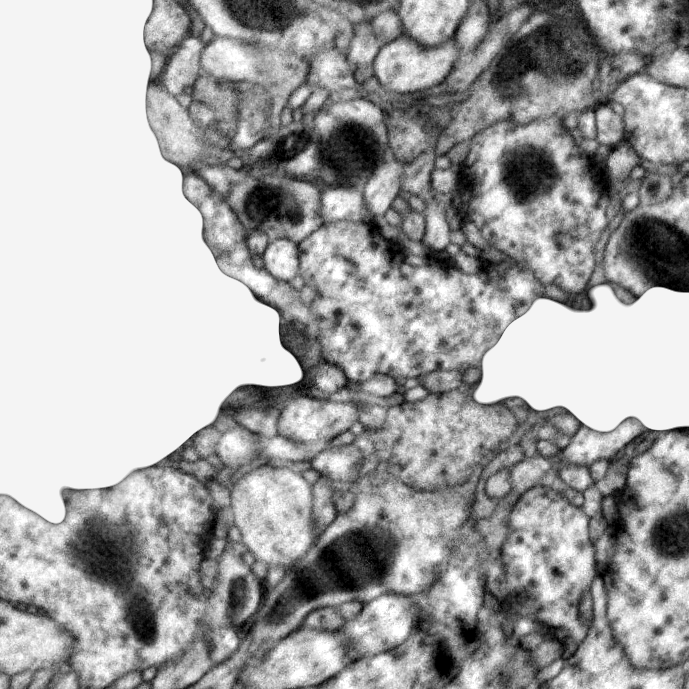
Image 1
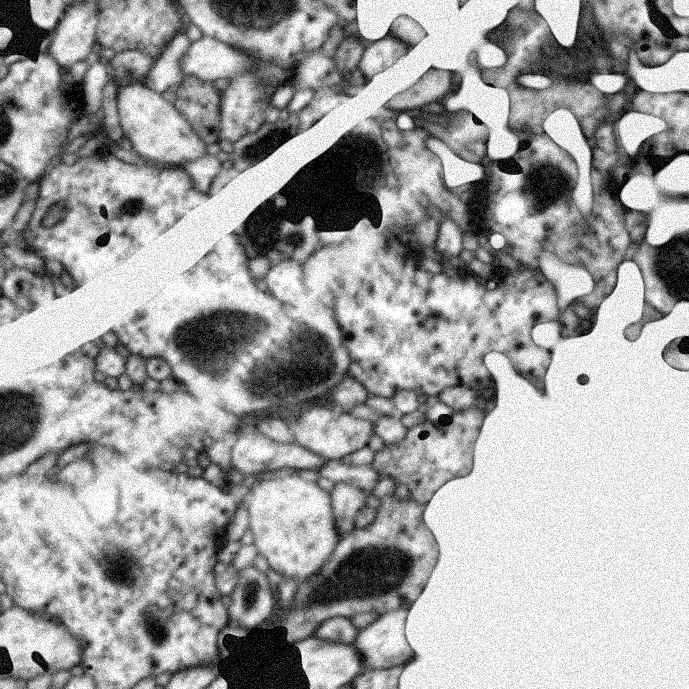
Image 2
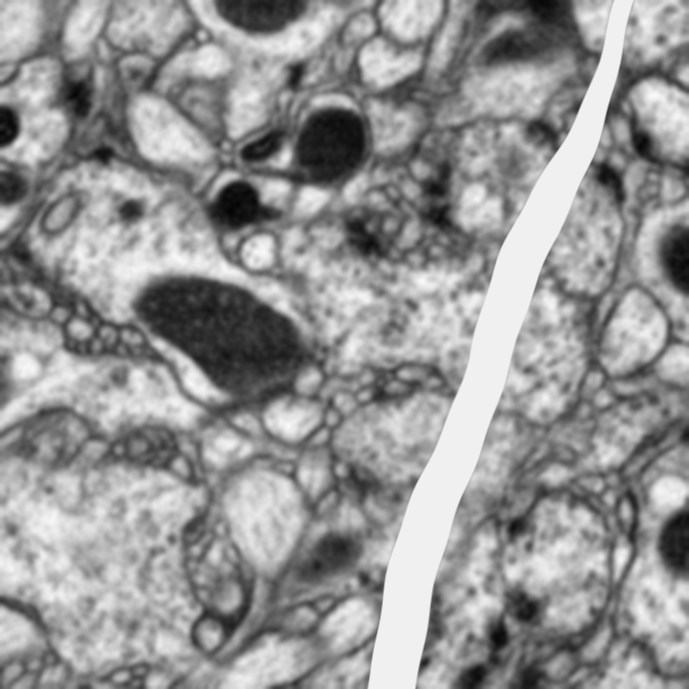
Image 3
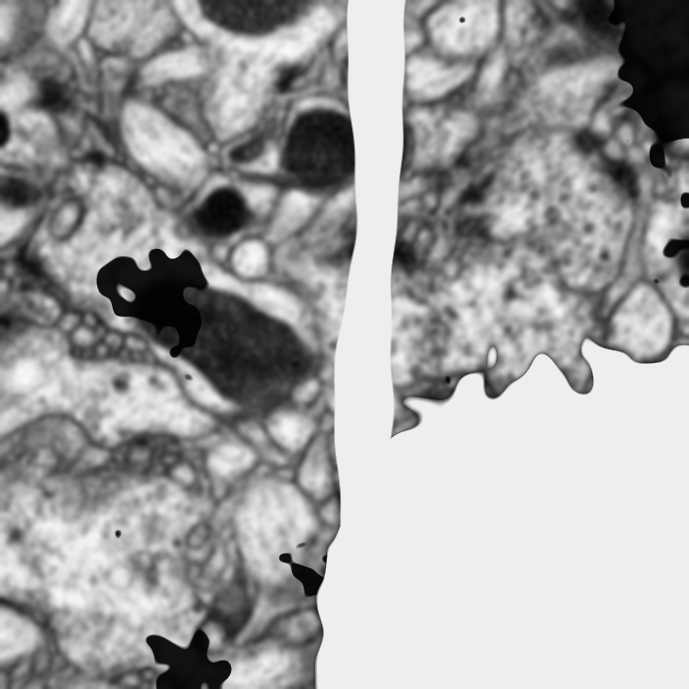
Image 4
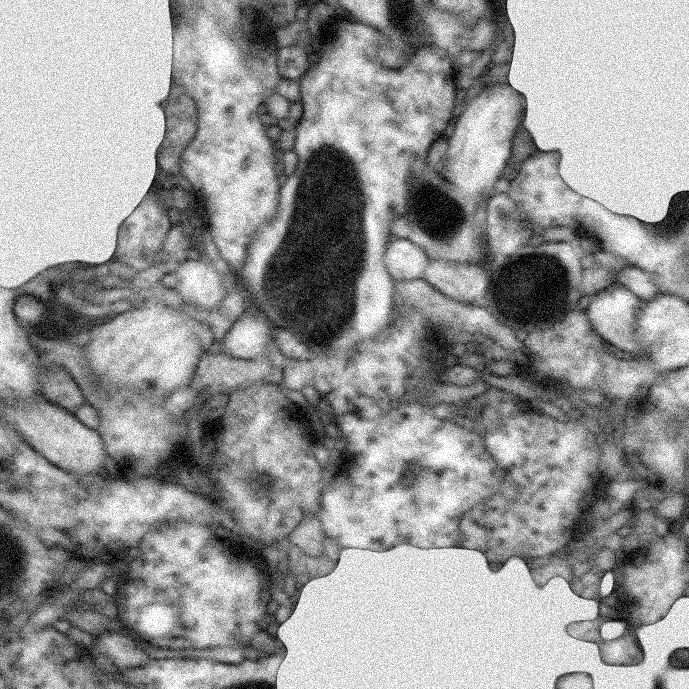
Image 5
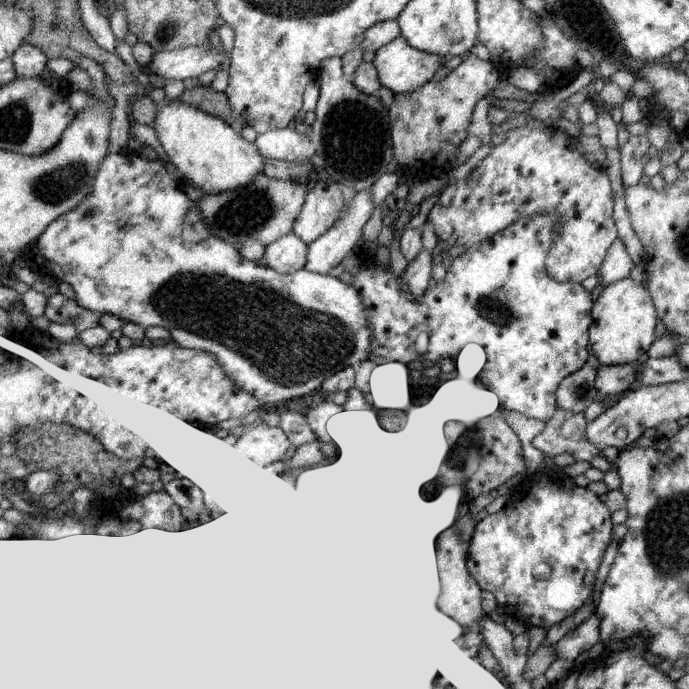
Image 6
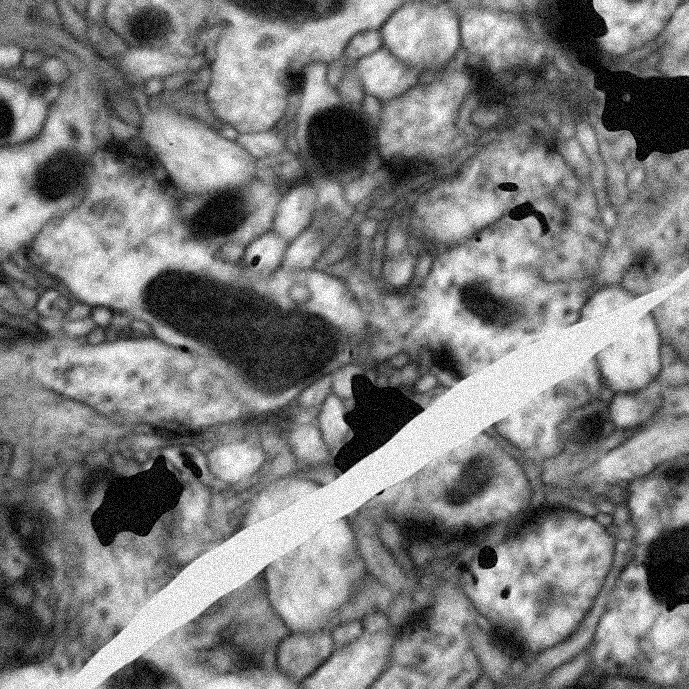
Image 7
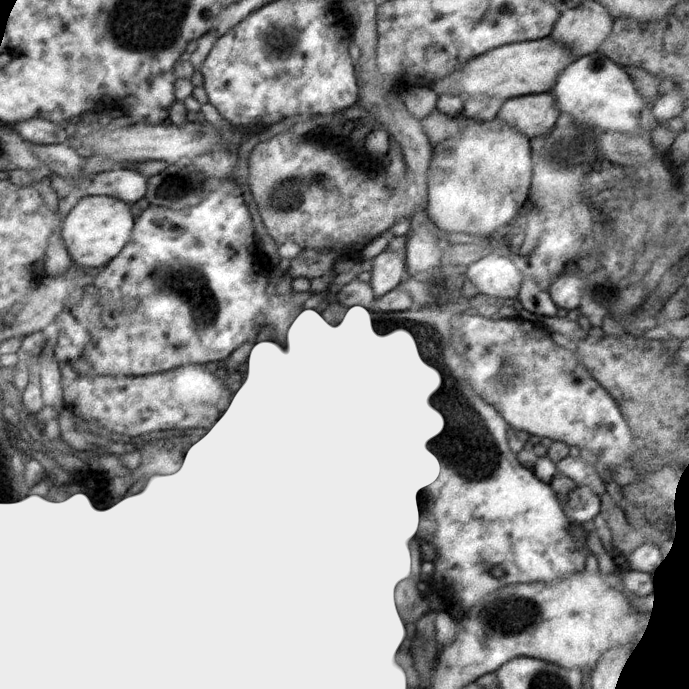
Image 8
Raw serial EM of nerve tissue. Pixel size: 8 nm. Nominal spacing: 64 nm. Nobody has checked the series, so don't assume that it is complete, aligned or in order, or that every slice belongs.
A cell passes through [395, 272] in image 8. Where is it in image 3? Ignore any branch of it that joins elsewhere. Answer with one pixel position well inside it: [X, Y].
[314, 474]

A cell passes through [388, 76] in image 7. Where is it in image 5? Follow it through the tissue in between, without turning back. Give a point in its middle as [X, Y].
[611, 314]

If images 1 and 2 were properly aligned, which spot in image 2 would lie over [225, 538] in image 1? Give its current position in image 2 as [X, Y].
[238, 542]

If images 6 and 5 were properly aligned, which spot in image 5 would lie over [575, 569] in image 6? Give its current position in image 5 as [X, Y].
[183, 625]

